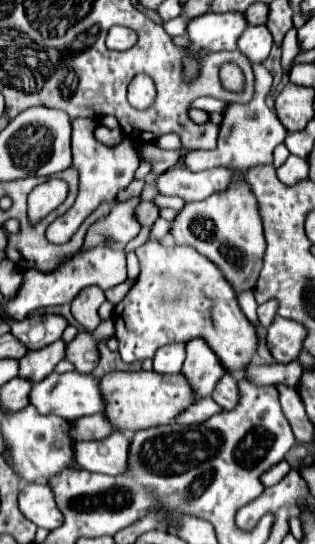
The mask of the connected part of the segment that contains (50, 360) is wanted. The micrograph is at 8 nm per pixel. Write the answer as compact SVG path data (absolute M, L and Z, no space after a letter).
M59 339L43 349L37 349L37 351L29 351L19 363L21 363L21 369L19 369L19 377L25 377L25 379L31 379L31 381L43 381L53 369L55 365L65 359L65 343Z

